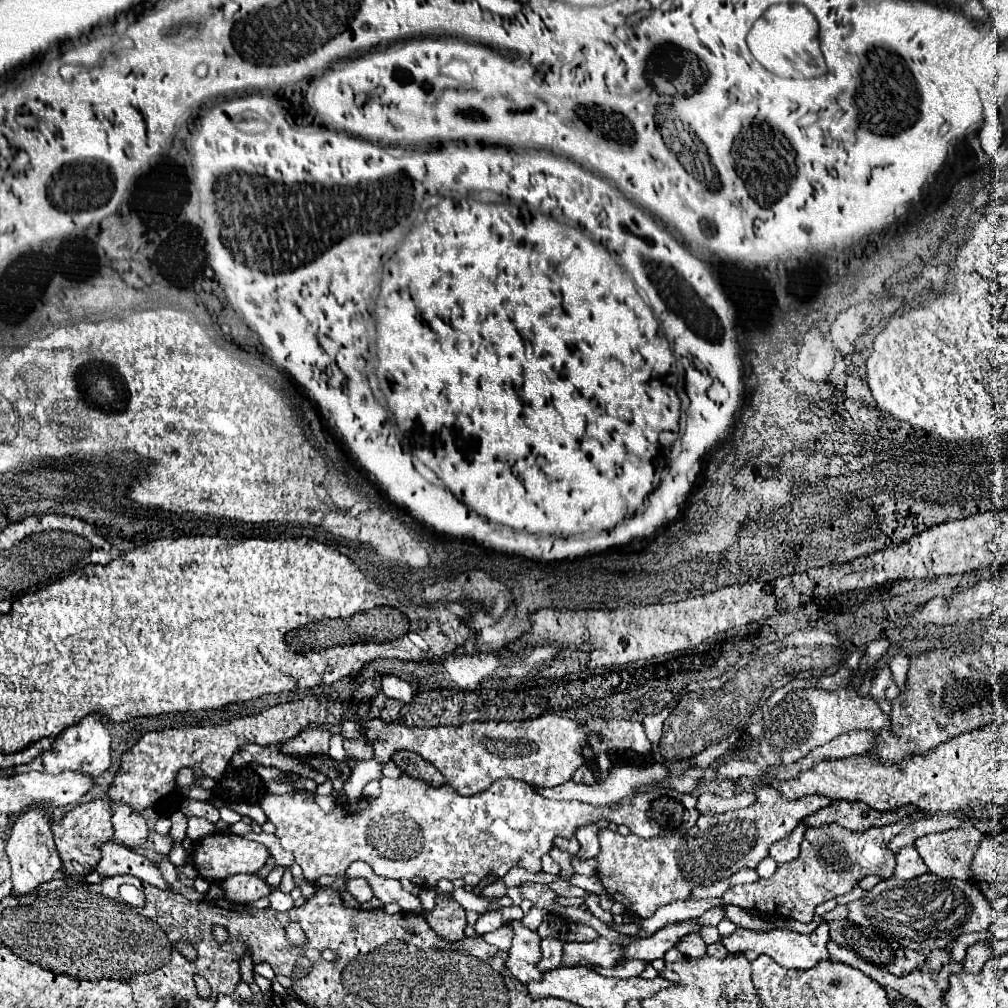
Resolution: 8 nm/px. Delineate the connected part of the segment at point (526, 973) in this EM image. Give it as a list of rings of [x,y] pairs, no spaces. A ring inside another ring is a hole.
[[[511,920],[505,924],[513,930],[513,944],[509,948],[507,968],[523,984],[543,980],[543,972],[537,968],[539,958],[541,958],[539,934],[535,930],[529,930],[527,926],[523,926],[519,920]]]

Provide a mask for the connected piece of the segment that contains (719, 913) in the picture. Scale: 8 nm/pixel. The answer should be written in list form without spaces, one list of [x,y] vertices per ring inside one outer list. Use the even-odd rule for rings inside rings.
[[[721,907],[711,908],[703,916],[696,920],[700,922],[702,926],[712,925],[717,926],[718,923],[725,917],[724,909]]]

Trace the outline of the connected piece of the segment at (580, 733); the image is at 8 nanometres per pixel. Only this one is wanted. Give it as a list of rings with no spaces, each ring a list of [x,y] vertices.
[[[543,714],[523,722],[489,720],[437,728],[409,728],[405,724],[383,722],[381,718],[371,718],[367,722],[373,722],[373,758],[359,760],[351,770],[349,780],[343,784],[350,803],[361,800],[365,785],[383,776],[383,764],[399,750],[419,752],[419,756],[431,762],[447,778],[447,784],[451,784],[463,796],[477,794],[503,776],[525,780],[531,786],[551,788],[573,778],[575,770],[583,762],[581,750],[587,746],[585,738],[591,734],[585,724],[555,714]]]

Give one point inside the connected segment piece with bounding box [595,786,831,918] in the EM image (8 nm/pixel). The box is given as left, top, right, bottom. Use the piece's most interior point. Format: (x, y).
(642, 874)

